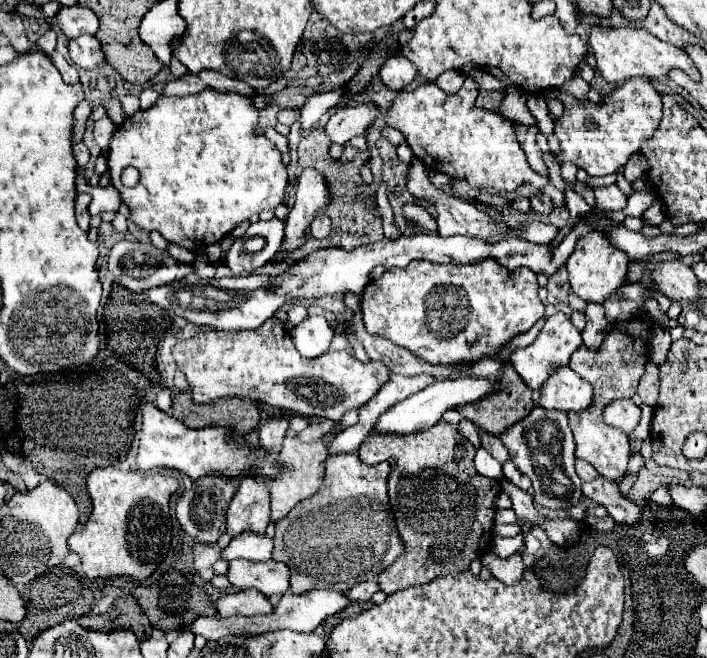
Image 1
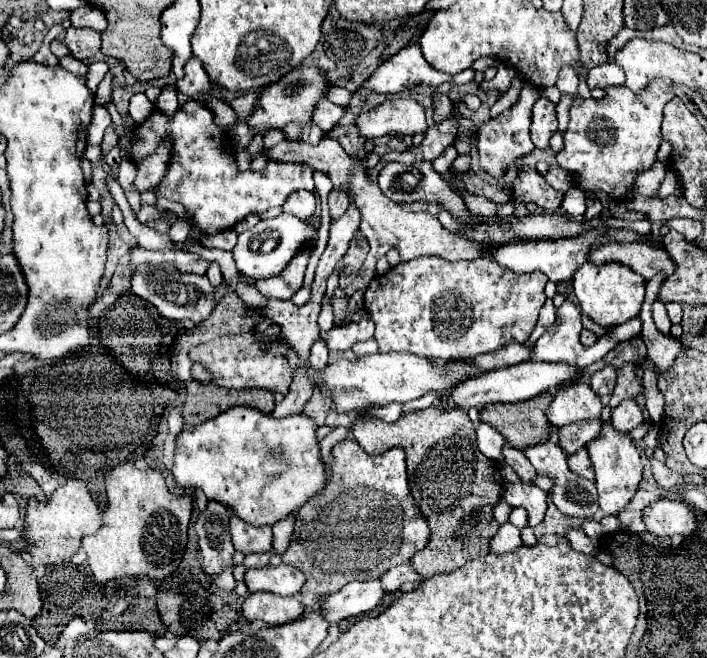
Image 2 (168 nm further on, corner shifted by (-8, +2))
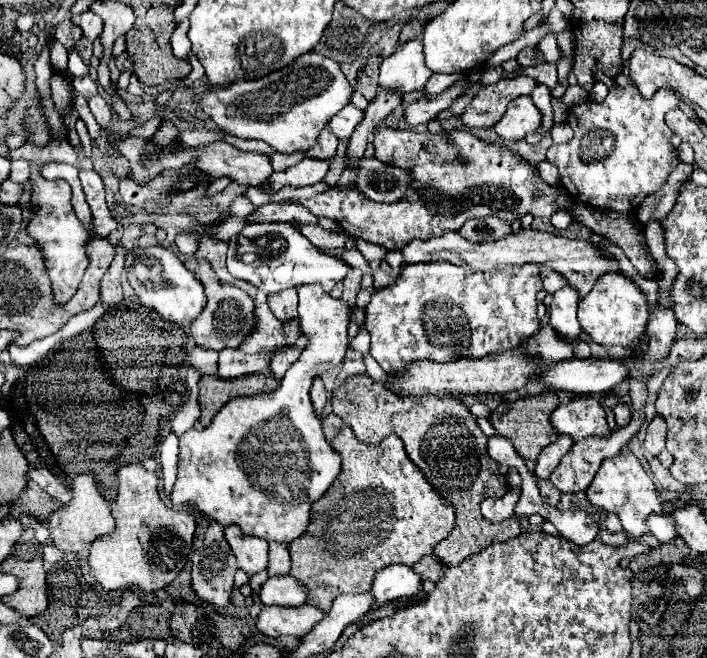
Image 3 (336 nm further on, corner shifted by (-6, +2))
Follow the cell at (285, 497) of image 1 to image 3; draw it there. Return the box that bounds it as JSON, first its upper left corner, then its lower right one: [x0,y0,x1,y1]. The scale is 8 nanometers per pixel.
[268,542,290,576]

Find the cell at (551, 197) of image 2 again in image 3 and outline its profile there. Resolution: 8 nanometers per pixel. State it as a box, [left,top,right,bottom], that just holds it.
[292,126,570,252]

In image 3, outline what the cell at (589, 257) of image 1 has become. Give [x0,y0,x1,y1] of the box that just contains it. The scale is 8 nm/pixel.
[578,272,648,352]

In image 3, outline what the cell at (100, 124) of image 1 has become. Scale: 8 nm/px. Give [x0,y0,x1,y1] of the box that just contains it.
[88,94,112,126]

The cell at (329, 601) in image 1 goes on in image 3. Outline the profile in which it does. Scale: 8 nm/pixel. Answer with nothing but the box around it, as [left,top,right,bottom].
[370,564,422,606]

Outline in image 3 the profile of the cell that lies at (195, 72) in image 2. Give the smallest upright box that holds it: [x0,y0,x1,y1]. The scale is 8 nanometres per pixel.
[172,18,190,58]

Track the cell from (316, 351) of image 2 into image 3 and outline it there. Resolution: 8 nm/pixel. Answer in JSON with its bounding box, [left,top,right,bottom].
[310,378,326,416]

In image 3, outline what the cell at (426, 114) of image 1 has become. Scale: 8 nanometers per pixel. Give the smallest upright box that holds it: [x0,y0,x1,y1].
[494,96,542,140]

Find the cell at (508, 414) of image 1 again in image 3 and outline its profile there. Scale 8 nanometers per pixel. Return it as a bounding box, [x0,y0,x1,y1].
[490,392,560,460]

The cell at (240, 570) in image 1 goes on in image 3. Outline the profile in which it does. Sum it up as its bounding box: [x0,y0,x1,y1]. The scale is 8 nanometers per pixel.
[260,576,308,606]

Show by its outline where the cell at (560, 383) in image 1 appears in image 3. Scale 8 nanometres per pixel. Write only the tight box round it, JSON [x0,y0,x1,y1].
[550,396,612,442]

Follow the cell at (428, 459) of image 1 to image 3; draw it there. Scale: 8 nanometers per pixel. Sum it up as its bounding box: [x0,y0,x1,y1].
[332,372,520,566]

